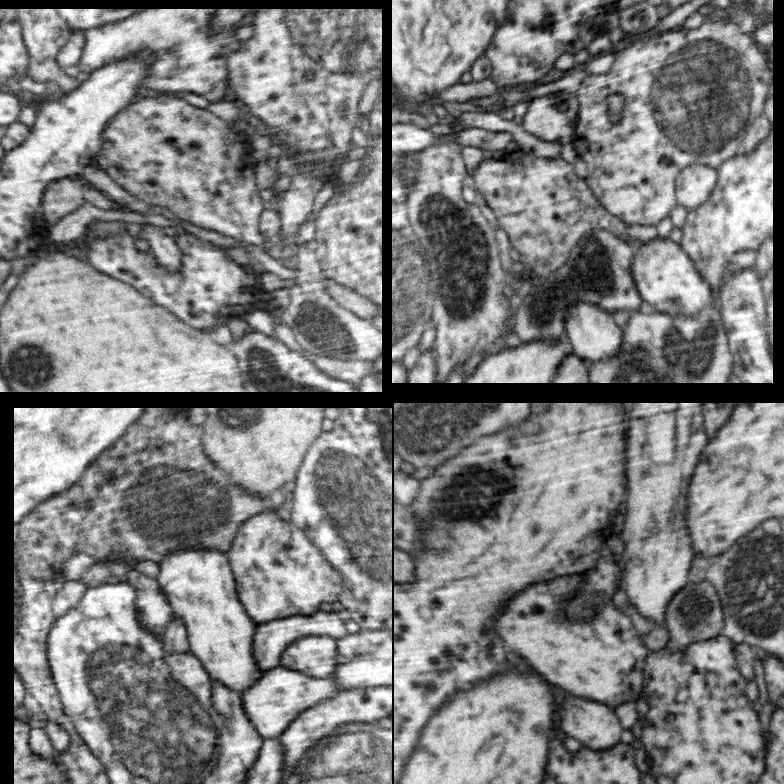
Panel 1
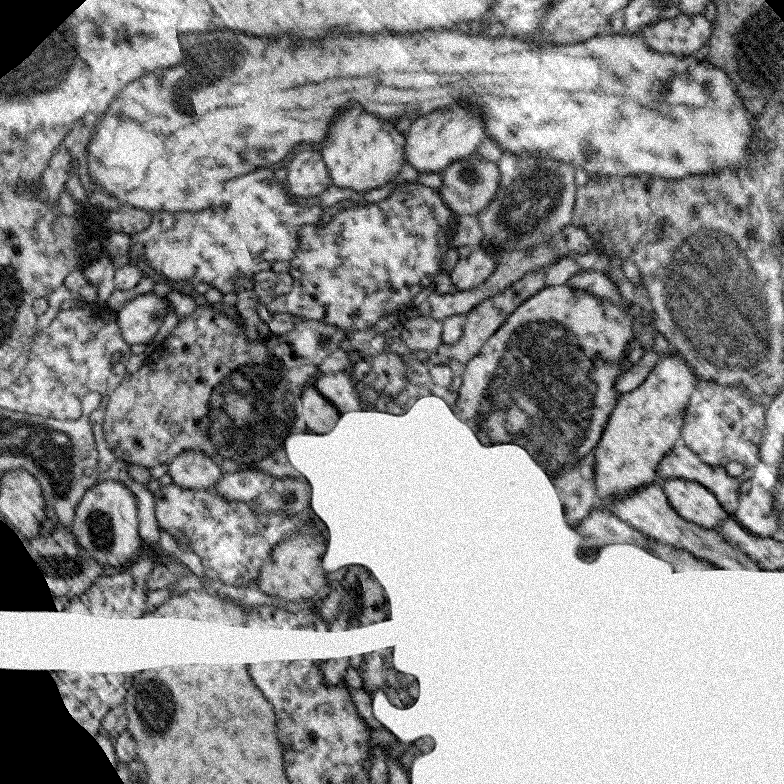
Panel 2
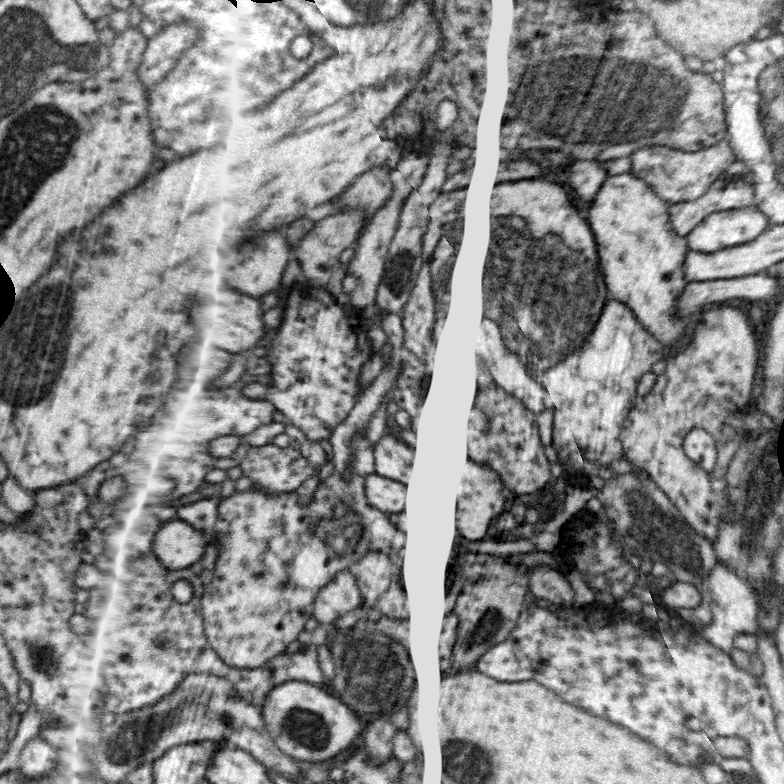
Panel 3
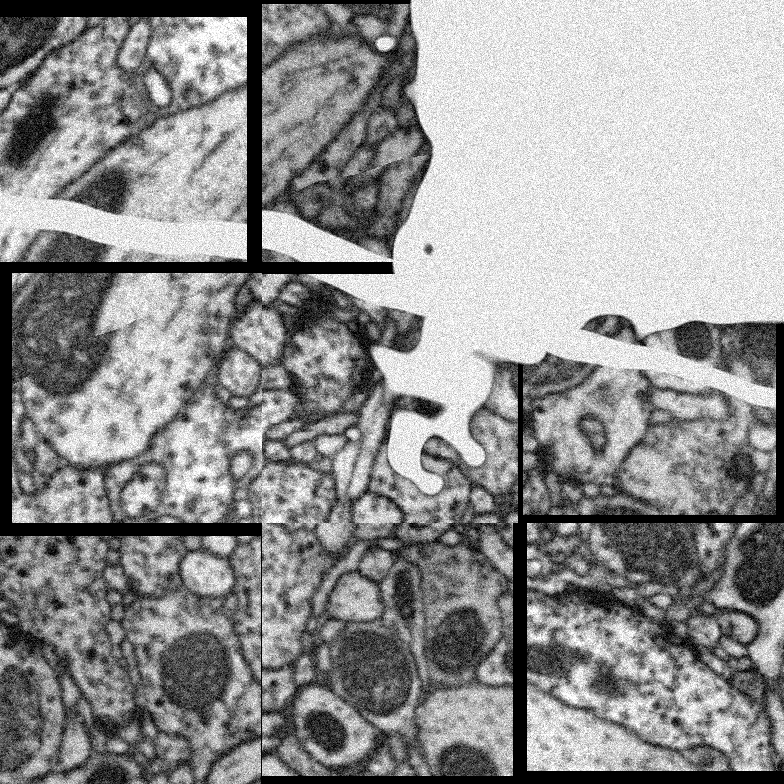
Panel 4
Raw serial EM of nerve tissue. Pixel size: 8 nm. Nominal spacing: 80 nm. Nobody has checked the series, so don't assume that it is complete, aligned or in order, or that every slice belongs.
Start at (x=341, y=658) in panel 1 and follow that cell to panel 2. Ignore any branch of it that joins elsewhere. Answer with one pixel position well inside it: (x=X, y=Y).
(x=768, y=555)

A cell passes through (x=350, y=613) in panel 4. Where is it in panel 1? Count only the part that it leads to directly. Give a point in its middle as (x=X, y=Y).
(x=693, y=186)

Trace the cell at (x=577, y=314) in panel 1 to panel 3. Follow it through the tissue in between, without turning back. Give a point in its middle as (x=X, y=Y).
(x=233, y=771)

